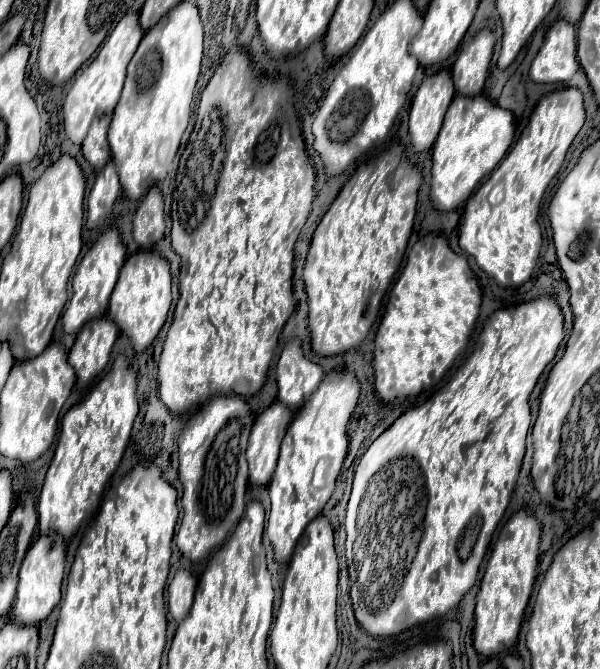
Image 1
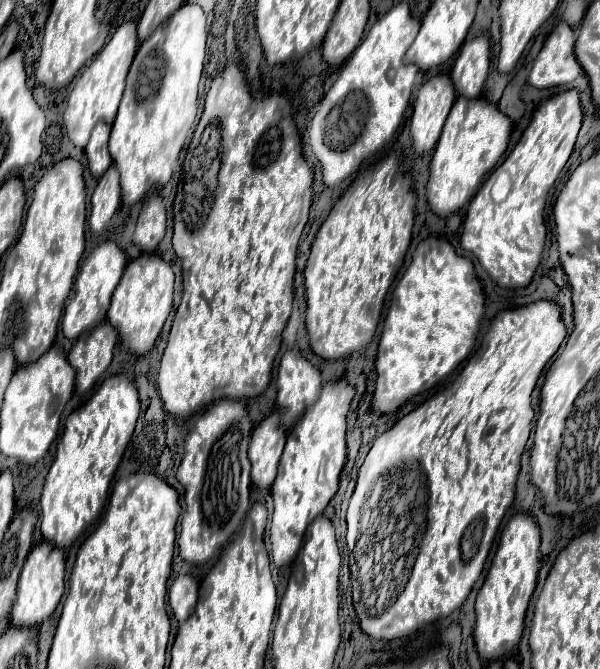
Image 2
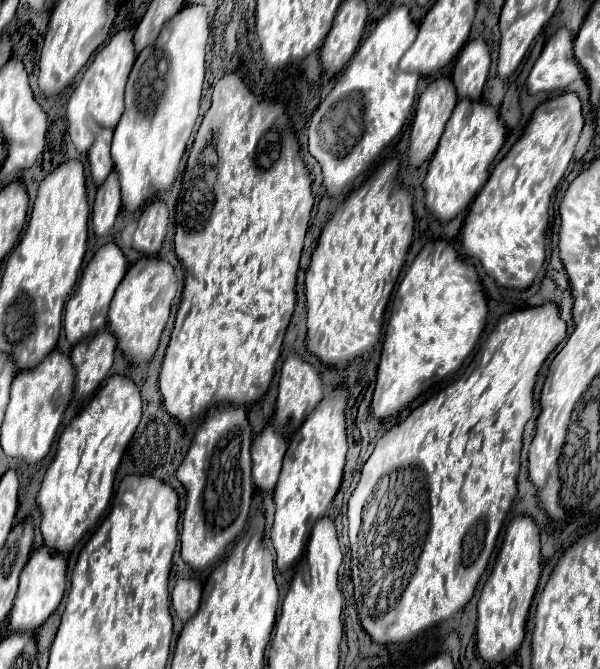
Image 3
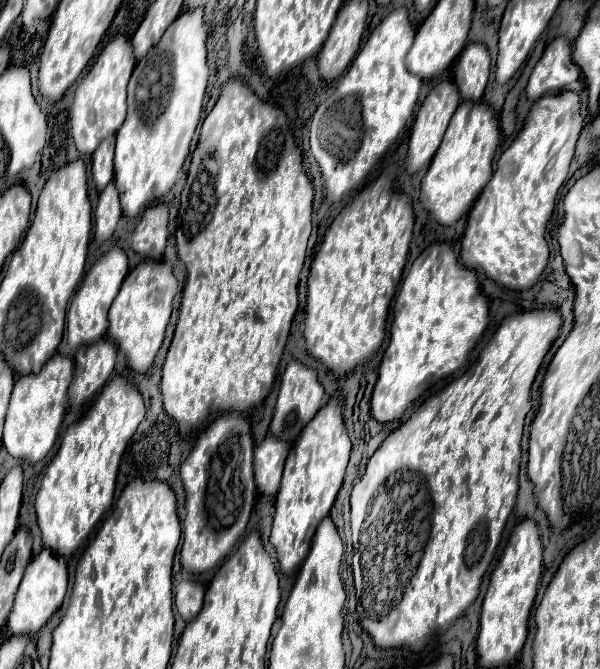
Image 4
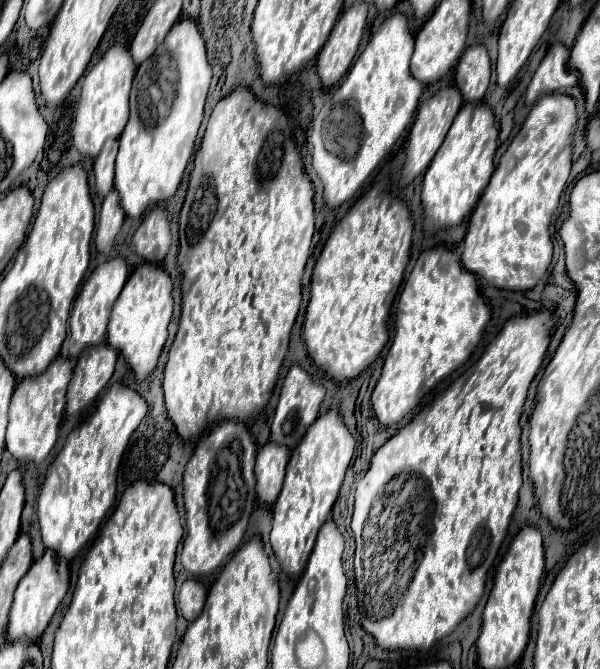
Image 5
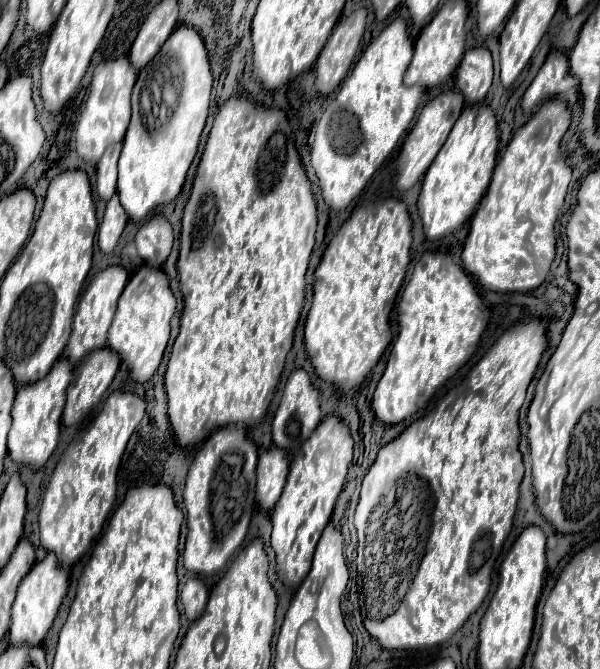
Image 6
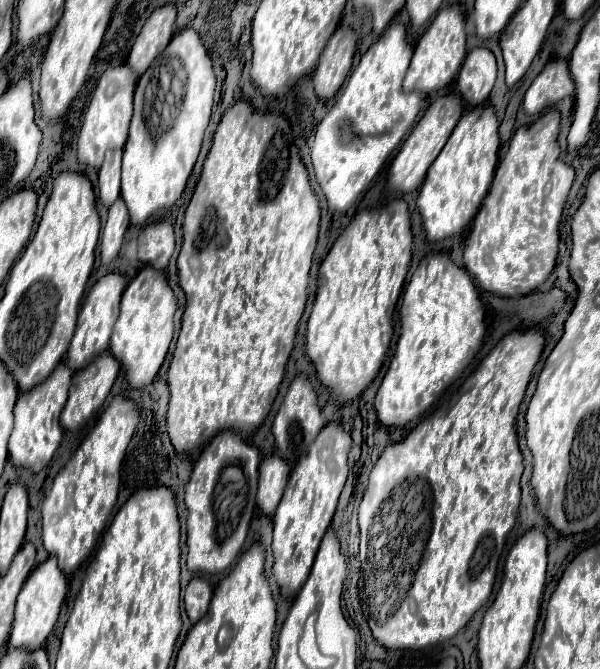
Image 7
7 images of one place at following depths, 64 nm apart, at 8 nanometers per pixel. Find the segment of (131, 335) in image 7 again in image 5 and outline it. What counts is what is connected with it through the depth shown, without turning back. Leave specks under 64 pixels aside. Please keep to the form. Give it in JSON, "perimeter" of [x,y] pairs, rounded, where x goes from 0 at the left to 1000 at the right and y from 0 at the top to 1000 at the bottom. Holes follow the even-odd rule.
{"perimeter":[[[237,395],[230,398],[213,422],[207,425],[183,472],[180,484],[180,514],[193,520],[223,553],[230,568],[240,568],[263,541],[270,517],[280,505],[280,481],[287,475],[287,419],[273,398],[267,395]]]}

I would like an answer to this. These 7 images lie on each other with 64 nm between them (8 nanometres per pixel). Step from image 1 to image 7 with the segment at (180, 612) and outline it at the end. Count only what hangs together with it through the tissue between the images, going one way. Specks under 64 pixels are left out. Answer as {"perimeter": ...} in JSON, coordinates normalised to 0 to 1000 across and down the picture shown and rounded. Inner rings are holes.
{"perimeter":[[[320,864],[313,870],[313,876],[307,882],[307,909],[310,909],[310,918],[320,933],[330,930],[343,918],[350,894],[353,894],[353,879],[343,867]]]}

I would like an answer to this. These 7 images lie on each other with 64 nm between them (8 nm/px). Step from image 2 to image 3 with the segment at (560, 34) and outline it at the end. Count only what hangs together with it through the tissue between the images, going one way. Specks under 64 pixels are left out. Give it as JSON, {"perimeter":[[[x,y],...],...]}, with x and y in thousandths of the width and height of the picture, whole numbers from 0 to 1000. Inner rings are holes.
{"perimeter":[[[933,42],[910,63],[877,123],[883,138],[917,138],[943,132],[947,126],[953,126],[960,117],[970,114],[967,96],[960,96],[953,78],[953,63],[957,54],[947,42]]]}

